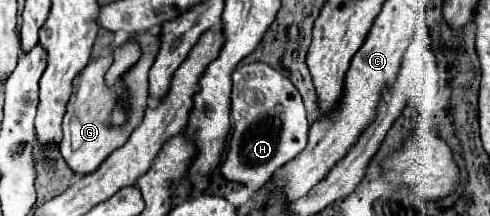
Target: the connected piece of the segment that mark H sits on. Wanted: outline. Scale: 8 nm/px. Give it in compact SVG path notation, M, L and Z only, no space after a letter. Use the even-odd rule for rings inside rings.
M253 62L235 68L233 76L233 90L231 90L231 120L233 120L233 130L229 136L229 148L227 156L221 164L221 174L227 180L241 182L245 186L251 186L259 190L277 168L293 160L305 146L307 146L307 132L309 132L309 122L305 116L305 108L301 102L301 96L297 88L291 84L289 78L281 76L277 70L269 68L263 62Z

